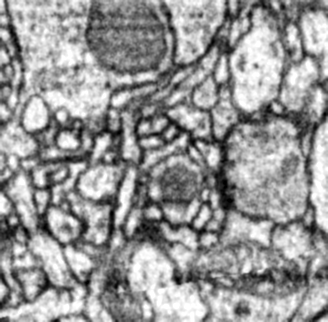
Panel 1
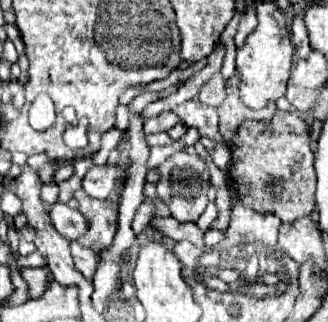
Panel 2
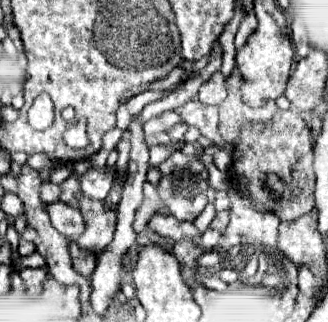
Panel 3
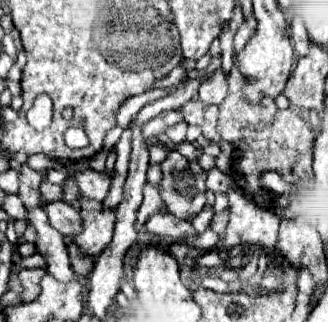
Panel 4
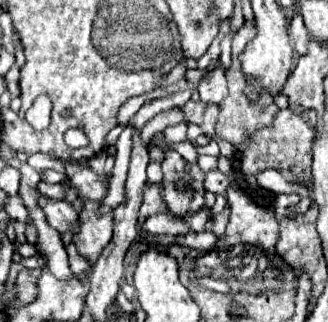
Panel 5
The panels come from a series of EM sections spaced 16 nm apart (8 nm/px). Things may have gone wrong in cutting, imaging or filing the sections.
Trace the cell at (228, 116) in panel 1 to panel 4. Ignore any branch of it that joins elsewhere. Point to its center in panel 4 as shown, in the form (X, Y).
(234, 114)

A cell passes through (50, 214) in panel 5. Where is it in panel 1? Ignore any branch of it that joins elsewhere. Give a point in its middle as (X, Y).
(67, 227)

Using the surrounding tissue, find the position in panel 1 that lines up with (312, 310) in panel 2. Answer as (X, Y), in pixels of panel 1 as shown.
(319, 308)

